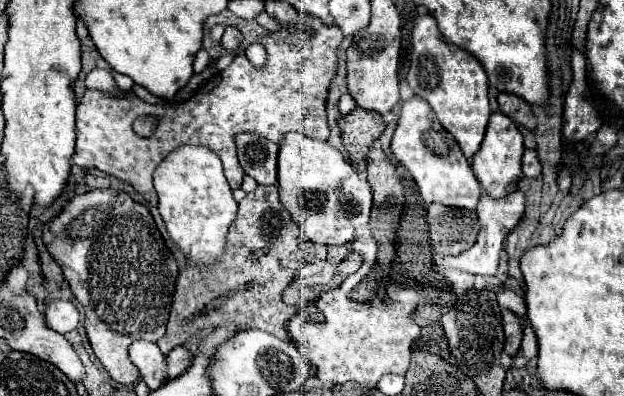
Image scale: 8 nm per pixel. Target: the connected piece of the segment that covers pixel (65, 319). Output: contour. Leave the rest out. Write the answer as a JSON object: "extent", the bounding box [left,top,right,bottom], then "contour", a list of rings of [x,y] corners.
{"extent":[44,300,80,334],"contour":[[[52,300],[48,302],[48,306],[44,308],[44,318],[46,318],[46,326],[52,328],[58,334],[68,334],[78,326],[80,314],[78,308],[70,302],[70,300]]]}

